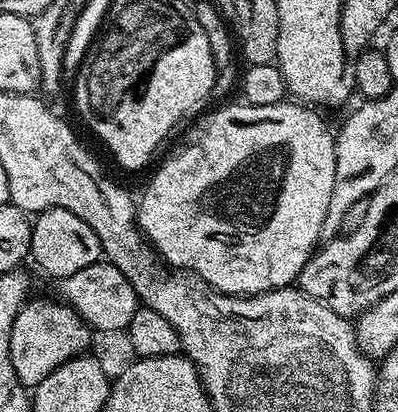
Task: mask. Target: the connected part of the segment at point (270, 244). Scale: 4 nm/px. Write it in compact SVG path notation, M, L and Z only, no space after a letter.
M236 102L219 106L211 116L203 137L196 144L180 150L176 156L171 156L151 176L147 189L137 200L137 219L139 231L151 243L151 247L172 269L190 272L192 276L200 276L210 288L224 292L227 296L256 296L269 290L277 290L294 285L299 279L299 272L311 259L320 243L321 224L329 205L329 196L334 184L335 142L333 132L327 129L327 124L318 116L318 111L304 106L299 102L284 102L273 106L253 106Z

